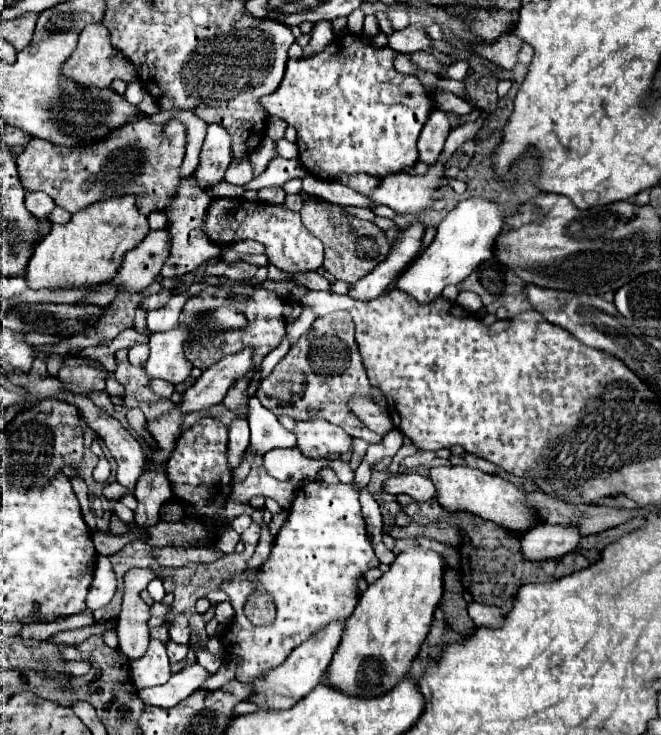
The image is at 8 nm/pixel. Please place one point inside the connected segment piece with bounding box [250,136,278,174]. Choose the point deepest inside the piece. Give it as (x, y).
(266, 151)

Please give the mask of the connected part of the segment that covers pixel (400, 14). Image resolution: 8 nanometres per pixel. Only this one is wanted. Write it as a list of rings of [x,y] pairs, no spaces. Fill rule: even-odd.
[[[394,10],[394,12],[388,12],[388,18],[392,20],[392,28],[398,30],[398,28],[406,28],[410,24],[410,18],[408,18],[408,12],[406,10]]]

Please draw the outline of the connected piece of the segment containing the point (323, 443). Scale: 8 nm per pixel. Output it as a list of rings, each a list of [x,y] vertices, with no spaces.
[[[322,418],[296,422],[294,434],[298,438],[298,450],[308,458],[326,458],[330,454],[346,454],[352,450],[352,438],[342,426]]]

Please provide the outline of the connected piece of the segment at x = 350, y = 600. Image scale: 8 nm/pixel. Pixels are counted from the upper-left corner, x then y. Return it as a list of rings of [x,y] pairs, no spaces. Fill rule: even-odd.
[[[306,482],[296,492],[290,516],[274,540],[270,558],[260,566],[256,582],[240,574],[222,584],[222,590],[230,596],[230,604],[236,610],[234,620],[222,636],[226,652],[242,658],[236,678],[242,684],[254,682],[278,668],[290,652],[318,632],[322,624],[334,618],[348,618],[358,602],[356,580],[378,564],[380,560],[374,554],[360,512],[358,490],[344,482]],[[256,592],[268,594],[276,606],[276,620],[272,626],[252,626],[244,616],[244,604],[248,596]]]

